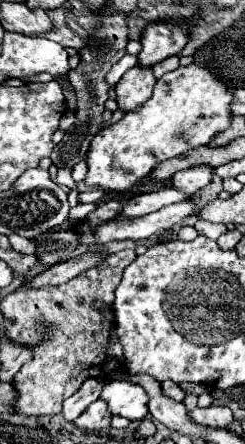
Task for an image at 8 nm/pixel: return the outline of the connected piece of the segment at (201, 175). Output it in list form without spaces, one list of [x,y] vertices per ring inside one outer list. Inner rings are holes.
[[[197,166],[197,168],[187,168],[187,170],[181,170],[173,176],[171,184],[177,188],[177,190],[183,190],[187,194],[195,194],[199,192],[201,188],[205,188],[209,182],[211,182],[211,174],[213,170],[209,166]]]

